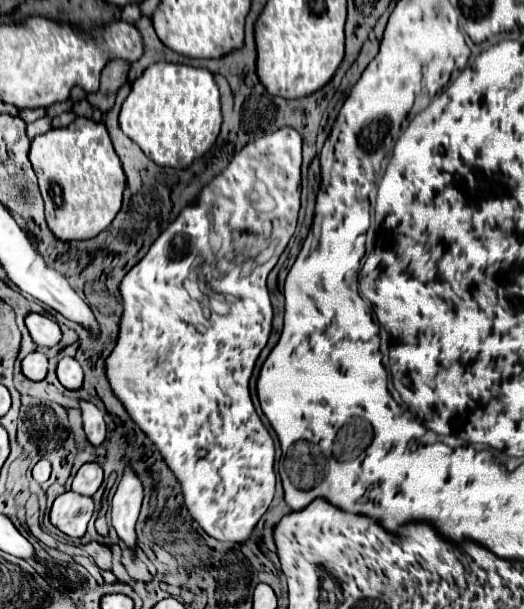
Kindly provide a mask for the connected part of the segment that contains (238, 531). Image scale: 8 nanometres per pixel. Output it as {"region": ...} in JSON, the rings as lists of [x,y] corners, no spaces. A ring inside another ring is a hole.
{"region":[[[284,127],[248,143],[248,147],[236,153],[230,165],[204,187],[196,205],[188,205],[180,219],[156,239],[148,255],[120,285],[124,313],[120,319],[118,343],[106,359],[106,379],[130,417],[154,441],[168,467],[180,479],[190,515],[218,541],[240,543],[248,539],[274,497],[274,441],[256,415],[248,381],[272,331],[273,309],[266,277],[296,229],[300,209],[300,165],[302,137],[294,129]],[[192,269],[202,271],[206,285],[210,285],[214,293],[224,295],[230,309],[242,311],[234,311],[234,315],[228,311],[228,315],[212,313],[204,317],[202,307],[194,303],[184,289],[184,281]]]}

